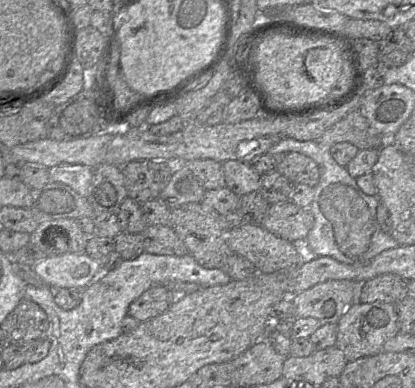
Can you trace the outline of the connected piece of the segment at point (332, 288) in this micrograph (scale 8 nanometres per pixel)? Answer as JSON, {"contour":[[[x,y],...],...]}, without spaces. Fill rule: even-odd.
{"contour":[[[329,280],[319,283],[301,293],[292,296],[294,304],[294,317],[297,318],[315,318],[321,323],[338,323],[348,307],[354,302],[359,301],[360,284],[364,282],[354,282],[350,280]]]}

